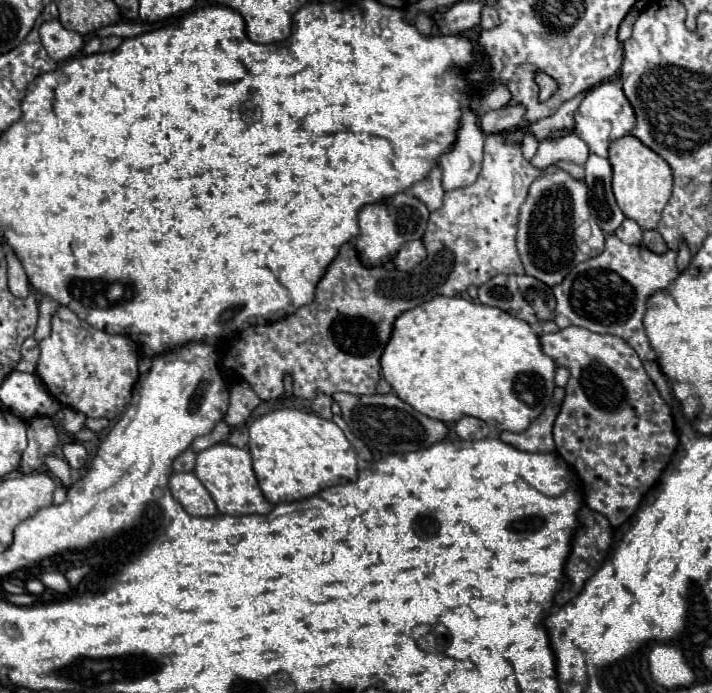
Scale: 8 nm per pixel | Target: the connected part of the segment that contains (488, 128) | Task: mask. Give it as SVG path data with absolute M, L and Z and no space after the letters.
M509 104L499 110L491 110L481 116L481 130L485 134L497 134L497 132L511 132L517 130L521 124L525 124L525 108L521 104Z

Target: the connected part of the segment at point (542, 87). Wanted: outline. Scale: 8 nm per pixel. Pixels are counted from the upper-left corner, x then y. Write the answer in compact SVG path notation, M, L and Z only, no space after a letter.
M535 72L535 82L539 84L539 102L549 100L557 92L555 80L551 76L547 76L545 72Z

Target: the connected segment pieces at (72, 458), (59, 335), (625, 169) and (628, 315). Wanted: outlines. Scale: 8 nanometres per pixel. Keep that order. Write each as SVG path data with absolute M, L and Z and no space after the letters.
M69 442L69 444L63 446L63 452L65 452L65 460L69 462L71 468L79 470L79 468L83 468L87 464L87 452L85 452L85 448L81 444Z
M59 306L59 310L51 318L51 336L45 338L41 344L41 358L37 364L37 376L47 384L47 390L55 400L63 406L75 408L83 412L87 418L107 418L115 420L131 400L133 384L137 382L137 362L139 362L139 346L127 336L121 334L107 334L103 330L95 330L89 324L83 324L69 308Z
M629 134L617 138L609 146L609 162L613 166L613 194L617 206L623 210L627 218L635 220L643 230L655 230L661 212L671 196L673 188L671 166L657 152L653 152L651 148L647 148L643 142L639 142Z
M615 234L607 236L605 250L599 256L577 264L565 280L553 288L557 298L555 324L559 328L581 326L597 334L615 334L627 340L643 362L657 360L643 328L645 302L655 292L667 290L667 286L679 276L675 260L677 252L673 250L653 254L645 246L623 244Z

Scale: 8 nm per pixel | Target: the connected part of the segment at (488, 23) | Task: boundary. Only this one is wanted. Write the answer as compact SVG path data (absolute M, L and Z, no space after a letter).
M486 4L481 12L481 24L482 29L492 29L492 26L498 26L500 23L497 10Z

